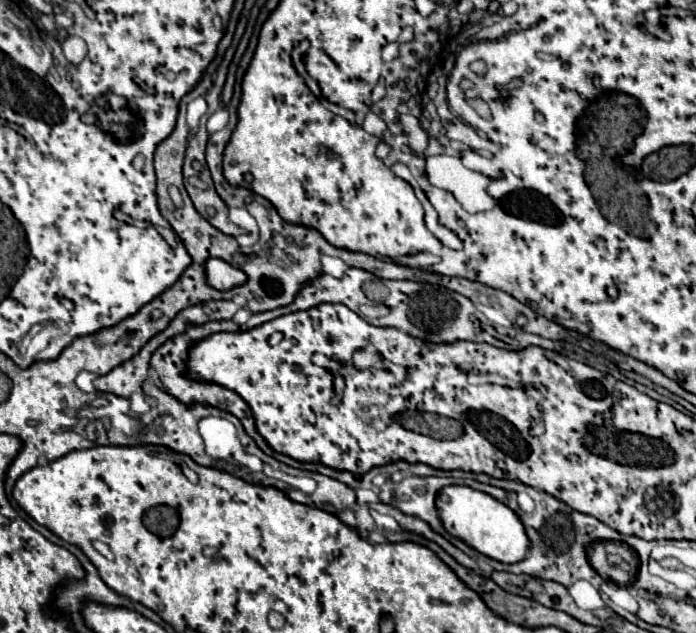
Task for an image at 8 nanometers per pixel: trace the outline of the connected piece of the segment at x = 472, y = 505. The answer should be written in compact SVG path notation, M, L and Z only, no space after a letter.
M448 485L440 491L436 507L446 531L454 537L460 537L482 555L502 563L516 563L528 555L528 535L522 521L510 507L506 507L502 501L496 501L492 495L466 485Z

